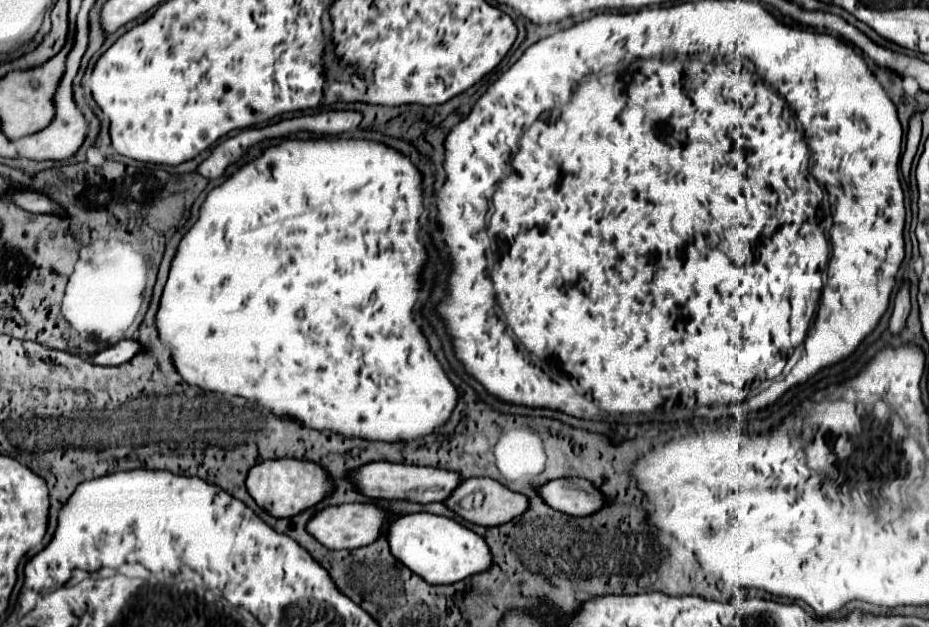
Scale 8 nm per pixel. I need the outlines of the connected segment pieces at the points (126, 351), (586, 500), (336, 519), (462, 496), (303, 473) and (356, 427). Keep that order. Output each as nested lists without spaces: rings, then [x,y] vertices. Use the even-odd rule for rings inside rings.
[[[126,339],[126,341],[118,341],[116,345],[112,345],[108,349],[92,353],[88,359],[98,365],[122,365],[122,363],[130,361],[140,349],[142,347],[136,339]]]
[[[552,479],[538,493],[550,507],[574,517],[592,515],[604,505],[604,495],[586,479]]]
[[[346,503],[336,507],[324,507],[320,509],[310,521],[308,531],[318,539],[324,547],[330,549],[358,549],[372,541],[376,541],[378,533],[384,527],[384,511],[376,505],[364,505],[364,503]]]
[[[462,479],[458,483],[458,487],[450,493],[450,497],[444,501],[444,505],[450,511],[454,511],[458,517],[462,517],[470,523],[494,527],[494,525],[502,525],[502,523],[514,519],[516,515],[524,513],[528,507],[528,499],[526,499],[526,495],[514,493],[494,479]]]
[[[274,459],[258,463],[254,469],[248,471],[246,477],[248,493],[254,501],[274,517],[294,517],[300,511],[320,503],[332,489],[332,481],[316,463],[298,461],[298,459]]]
[[[284,139],[280,145],[266,147],[264,153],[242,167],[238,167],[222,185],[214,187],[206,201],[200,205],[200,213],[196,223],[178,243],[176,255],[170,263],[168,281],[164,285],[160,307],[156,311],[156,331],[158,337],[170,347],[170,359],[178,375],[204,391],[228,393],[234,397],[246,397],[262,407],[266,407],[274,417],[294,419],[302,423],[302,427],[310,427],[312,431],[330,431],[334,435],[342,435],[346,439],[370,439],[384,443],[408,443],[410,439],[422,439],[422,435],[430,435],[450,419],[454,407],[458,405],[458,391],[450,377],[446,375],[442,363],[436,359],[422,327],[414,321],[414,305],[418,301],[418,293],[422,289],[420,273],[428,263],[428,251],[420,241],[420,215],[424,211],[424,187],[422,173],[410,161],[408,155],[398,149],[372,141],[372,139]],[[304,309],[304,317],[300,319],[296,313]],[[310,369],[332,369],[328,375],[312,373]]]

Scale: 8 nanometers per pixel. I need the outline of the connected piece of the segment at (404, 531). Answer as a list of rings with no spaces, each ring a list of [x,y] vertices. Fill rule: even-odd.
[[[412,513],[398,517],[394,523],[390,523],[386,539],[390,545],[390,553],[400,563],[404,563],[404,567],[408,567],[432,585],[456,583],[468,575],[486,571],[492,561],[490,549],[482,537],[456,523],[454,519],[432,513]]]

